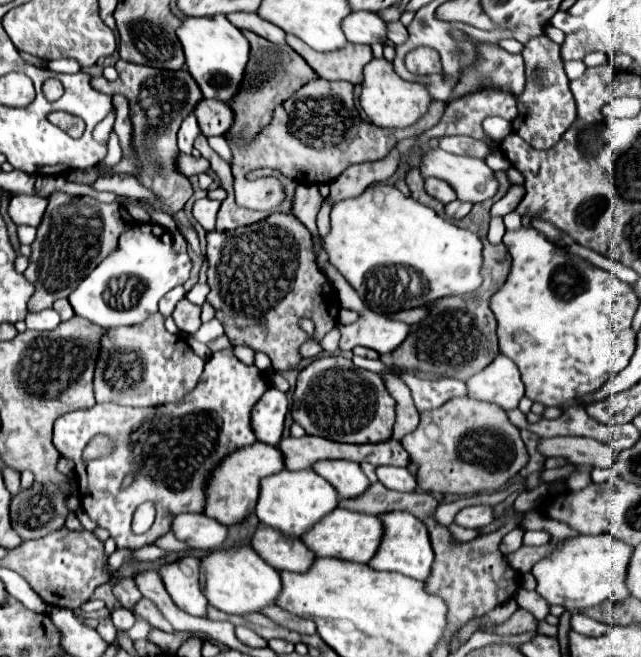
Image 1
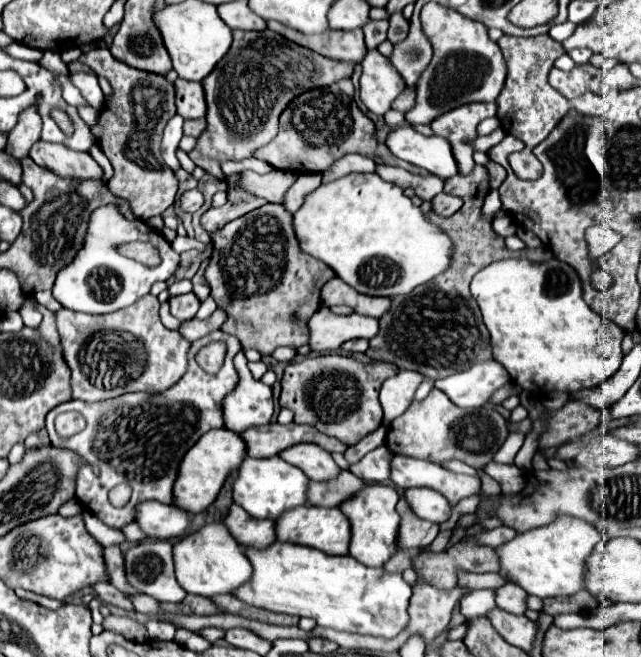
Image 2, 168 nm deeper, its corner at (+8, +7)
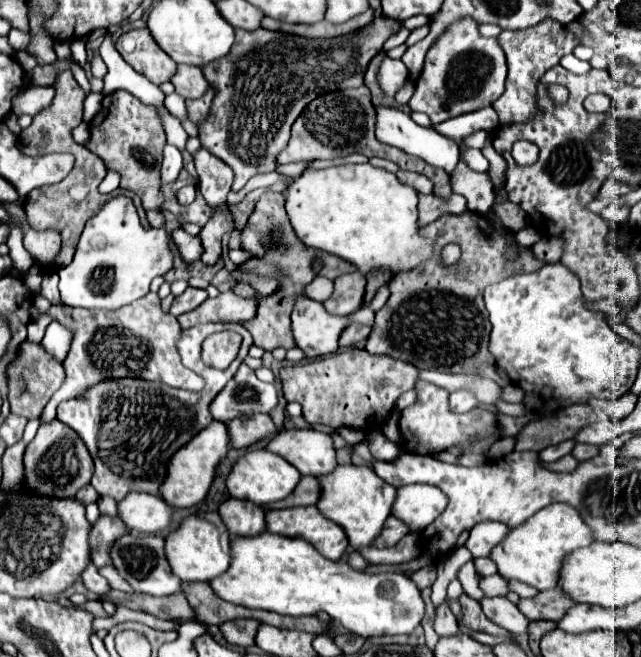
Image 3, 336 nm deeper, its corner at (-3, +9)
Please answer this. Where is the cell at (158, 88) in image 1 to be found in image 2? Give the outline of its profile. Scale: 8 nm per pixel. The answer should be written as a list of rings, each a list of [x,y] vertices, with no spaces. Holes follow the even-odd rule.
[[[101,47],[91,49],[85,55],[81,55],[79,61],[89,65],[97,77],[105,77],[111,83],[111,87],[113,87],[113,95],[107,97],[105,107],[99,113],[99,123],[93,129],[93,135],[95,135],[99,147],[103,149],[103,153],[107,155],[107,159],[111,161],[113,171],[115,171],[113,177],[107,181],[107,189],[115,197],[125,199],[137,219],[147,221],[149,217],[161,215],[169,205],[173,205],[175,193],[177,193],[177,185],[179,185],[179,181],[175,177],[175,171],[169,169],[169,165],[165,165],[165,161],[161,157],[163,129],[165,129],[167,121],[175,115],[175,85],[171,81],[167,81],[165,75],[147,73],[147,71],[135,69],[131,65],[125,65],[125,63],[117,61],[111,55],[109,49],[101,49]]]

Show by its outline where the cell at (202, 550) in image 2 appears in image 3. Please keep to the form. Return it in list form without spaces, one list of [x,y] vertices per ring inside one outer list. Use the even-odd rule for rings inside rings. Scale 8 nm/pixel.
[[[196,513],[180,521],[164,539],[164,555],[176,577],[182,581],[210,581],[222,575],[230,565],[230,533],[218,519],[218,513]]]

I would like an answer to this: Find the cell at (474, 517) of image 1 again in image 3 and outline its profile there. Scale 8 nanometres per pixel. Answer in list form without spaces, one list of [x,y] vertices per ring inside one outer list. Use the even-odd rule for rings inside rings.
[[[404,485],[396,489],[390,515],[406,523],[410,533],[430,525],[446,507],[446,495],[432,485]]]

